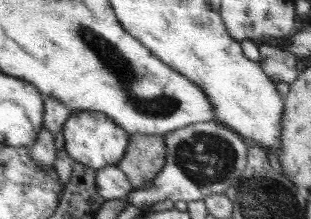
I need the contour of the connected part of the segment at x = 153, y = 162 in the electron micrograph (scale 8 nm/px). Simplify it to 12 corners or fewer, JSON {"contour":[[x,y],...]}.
{"contour":[[165,135],[130,137],[116,165],[135,189],[166,166]]}

